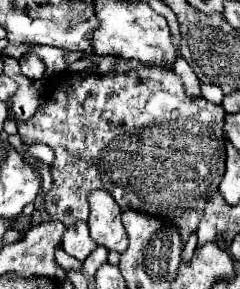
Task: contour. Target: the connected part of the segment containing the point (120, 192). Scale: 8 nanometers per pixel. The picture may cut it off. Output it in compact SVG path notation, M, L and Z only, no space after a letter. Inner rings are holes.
M136 67L126 73L106 75L64 71L48 79L44 107L28 121L16 121L16 125L24 145L44 143L54 151L54 163L50 167L52 189L44 195L44 209L52 221L72 227L72 223L88 219L88 193L94 189L110 191L122 211L152 211L152 199L156 199L156 211L164 211L168 217L172 217L172 199L176 199L176 211L200 211L216 193L218 183L224 177L224 115L220 105L214 105L204 97L190 99L174 71Z

